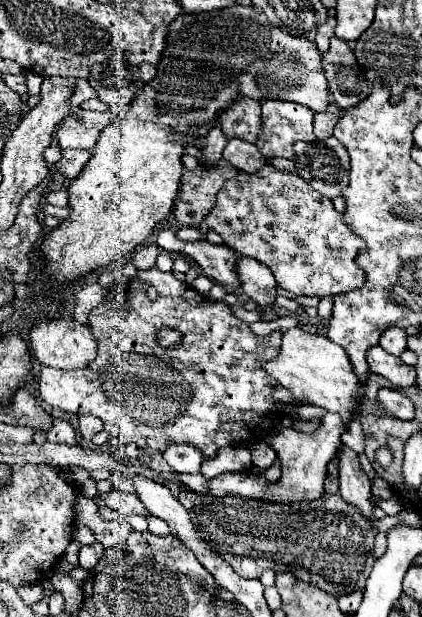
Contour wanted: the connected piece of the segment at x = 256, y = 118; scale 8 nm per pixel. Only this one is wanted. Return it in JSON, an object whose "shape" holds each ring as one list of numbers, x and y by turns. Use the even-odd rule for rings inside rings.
{"shape":[[239,97,235,105,221,111,219,121,227,139,239,137,255,143,261,133,261,103]]}

